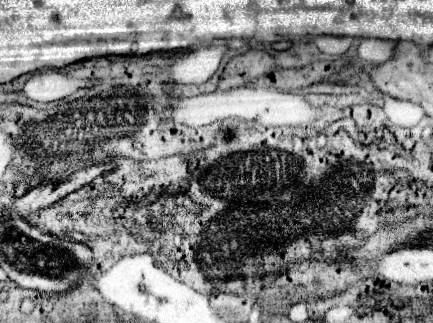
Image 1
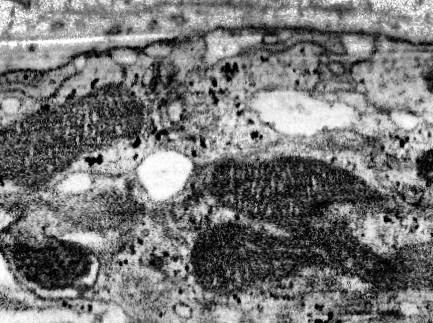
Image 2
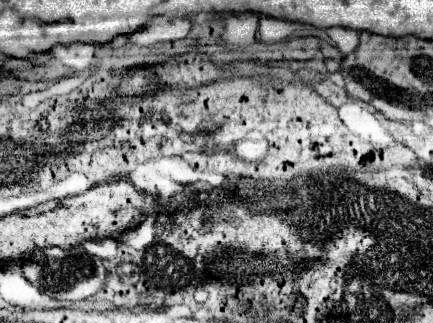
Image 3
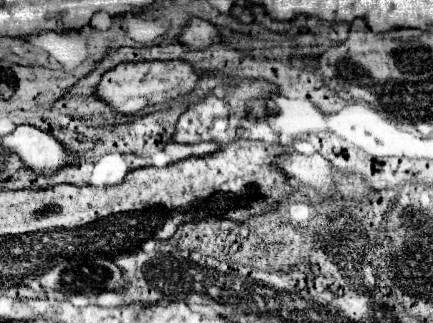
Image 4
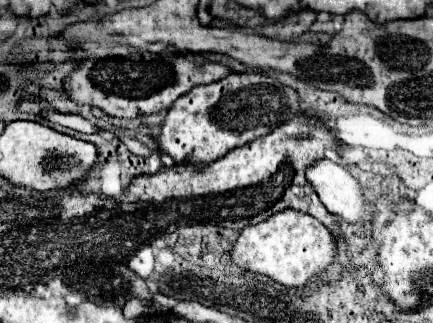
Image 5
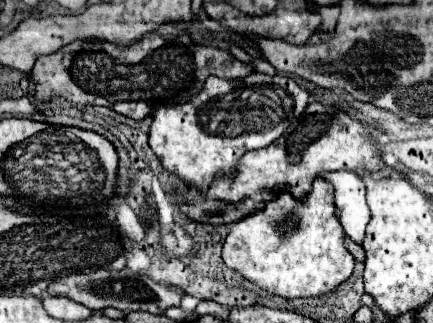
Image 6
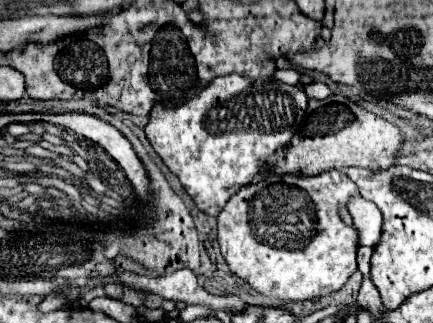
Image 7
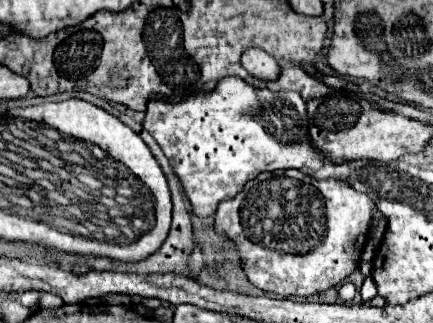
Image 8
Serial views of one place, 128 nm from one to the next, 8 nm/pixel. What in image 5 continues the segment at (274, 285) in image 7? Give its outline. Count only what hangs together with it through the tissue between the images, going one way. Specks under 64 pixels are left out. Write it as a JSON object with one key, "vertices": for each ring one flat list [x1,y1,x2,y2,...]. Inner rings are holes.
{"vertices":[[296,210,278,212,256,226,244,228,232,248,232,260,240,268,266,274,284,286,304,286,312,276,320,276,330,266,334,254,336,242,328,228,316,218]]}

